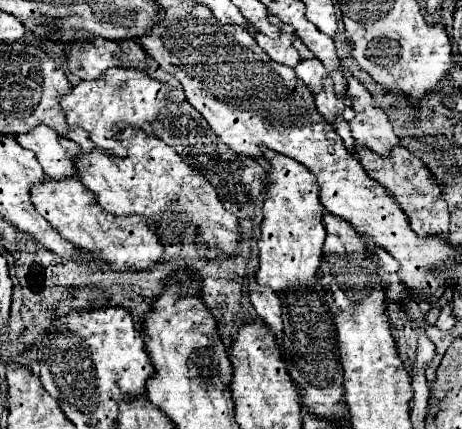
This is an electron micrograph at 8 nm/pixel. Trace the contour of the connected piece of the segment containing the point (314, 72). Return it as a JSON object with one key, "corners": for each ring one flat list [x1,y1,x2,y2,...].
{"corners":[[295,38,295,48,301,54,301,62,299,66,295,66,295,74,299,80,303,80,309,86,313,94,317,94,323,88,323,78,327,76,327,70,299,38]]}

